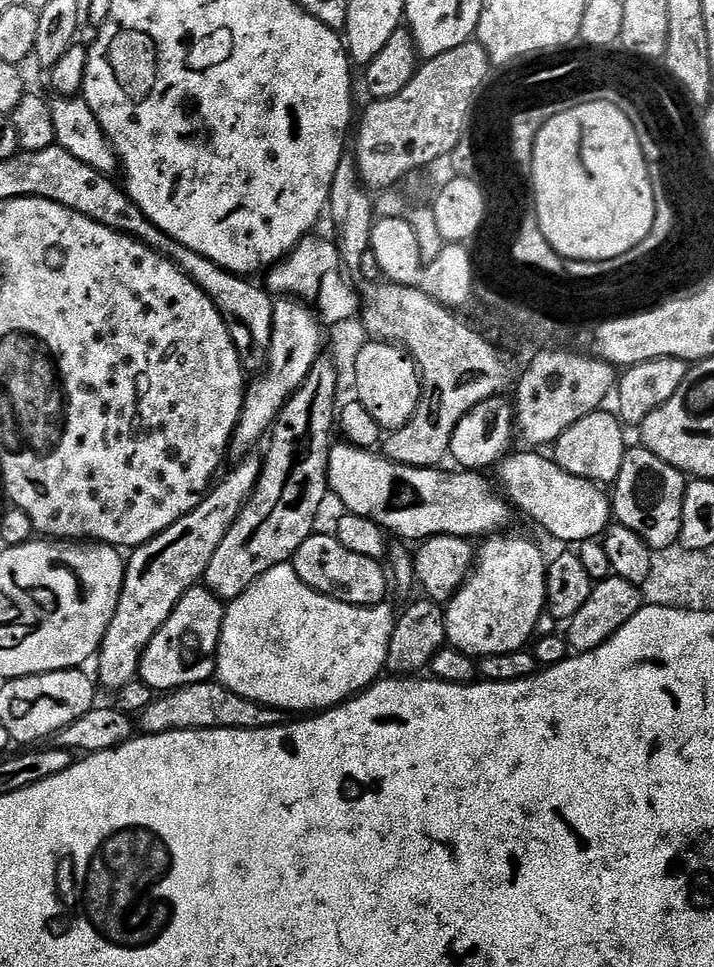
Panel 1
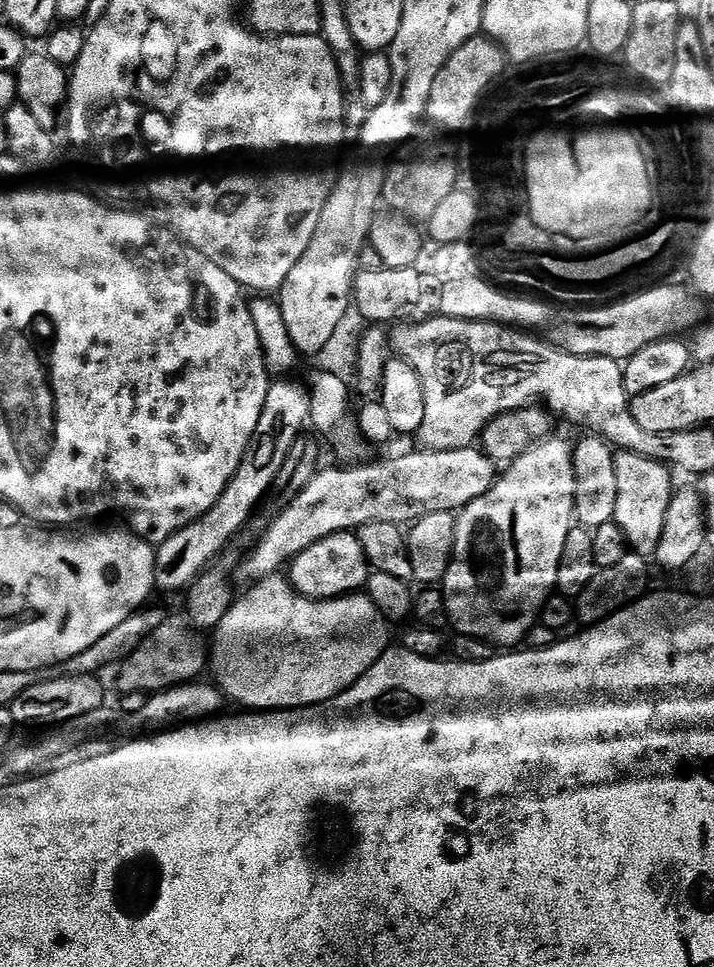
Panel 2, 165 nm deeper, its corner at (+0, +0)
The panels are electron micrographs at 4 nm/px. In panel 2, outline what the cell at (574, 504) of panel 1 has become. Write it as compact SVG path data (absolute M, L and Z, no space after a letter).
M475 447L449 452L430 452L415 450L400 456L397 460L384 460L381 464L364 464L361 466L336 466L340 468L321 467L315 478L289 501L280 517L273 522L268 534L259 542L258 548L249 556L248 562L243 563L244 576L248 582L265 580L268 576L277 575L280 567L287 565L302 550L314 546L314 542L322 542L322 538L330 538L335 532L352 532L366 526L366 522L390 522L401 526L411 525L422 516L435 512L459 513L470 502L482 498L489 492L498 479L497 465Z

